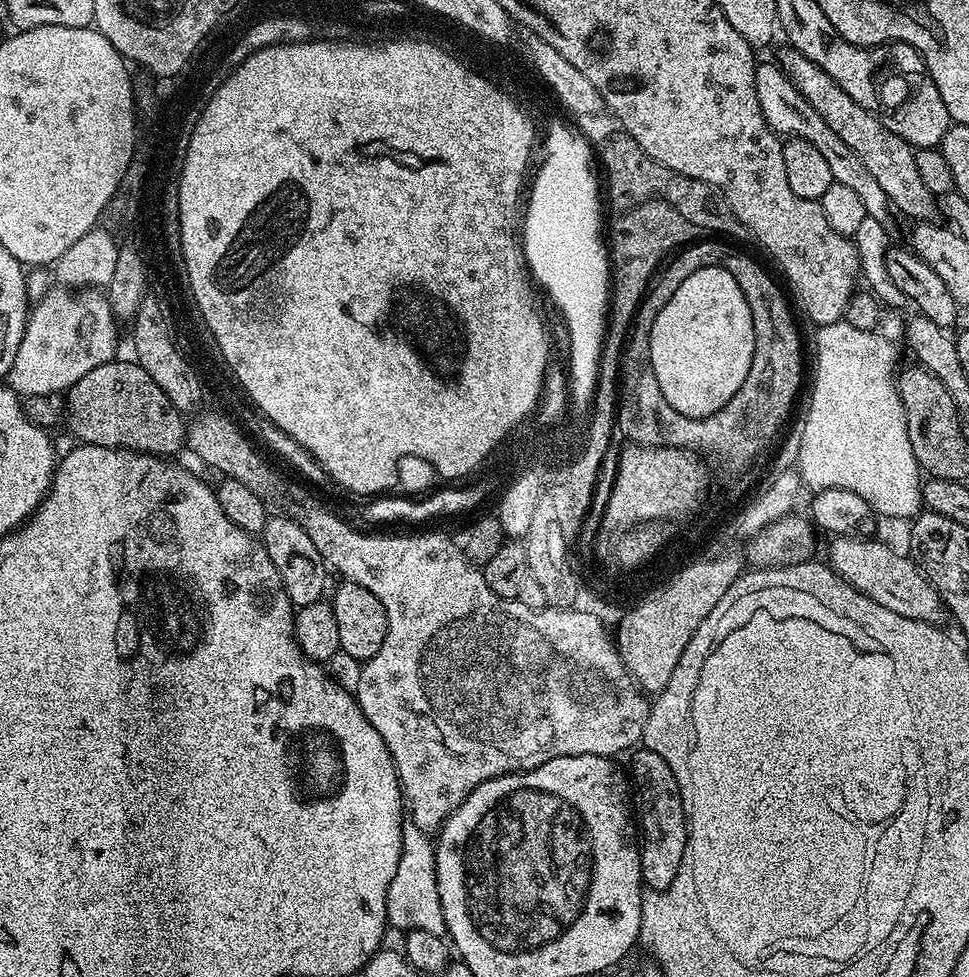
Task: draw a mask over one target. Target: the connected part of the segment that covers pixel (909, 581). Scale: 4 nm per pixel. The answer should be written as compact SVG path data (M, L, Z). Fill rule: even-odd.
M832 536L828 544L827 563L847 584L854 586L854 590L866 598L874 598L878 606L886 606L886 610L894 610L894 614L902 614L902 618L943 625L943 620L950 616L948 607L915 559L908 554L903 556L898 549L880 540L872 539L876 538Z

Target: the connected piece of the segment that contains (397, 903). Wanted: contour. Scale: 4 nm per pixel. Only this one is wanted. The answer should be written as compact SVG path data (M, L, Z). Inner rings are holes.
M410 822L405 823L402 830L402 854L386 894L386 914L389 925L394 928L430 930L430 934L439 936L444 936L446 932L442 902L438 898L434 840L429 833L418 830L418 826Z

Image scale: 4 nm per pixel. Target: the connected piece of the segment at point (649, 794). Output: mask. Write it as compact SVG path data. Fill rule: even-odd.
M640 746L631 753L632 756L632 776L630 772L630 784L634 789L634 800L640 803L640 812L638 808L638 832L642 837L642 843L640 844L640 879L651 891L658 893L665 893L668 891L670 885L675 882L676 876L685 867L686 857L688 855L688 817L684 815L684 803L682 802L682 794L680 793L680 787L678 786L678 778L674 778L674 770L670 770L670 766L666 766L666 761L661 755L654 753L652 750Z

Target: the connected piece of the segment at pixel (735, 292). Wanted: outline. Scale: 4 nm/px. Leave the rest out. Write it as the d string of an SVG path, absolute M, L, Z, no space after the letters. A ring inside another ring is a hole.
M725 268L694 270L694 274L674 290L670 302L659 305L657 312L660 313L652 316L652 326L654 377L658 386L674 400L676 408L690 410L698 419L722 410L722 406L738 394L742 382L746 382L754 358L754 322L750 318L750 306L746 306L746 298L738 282L734 282L734 274Z

